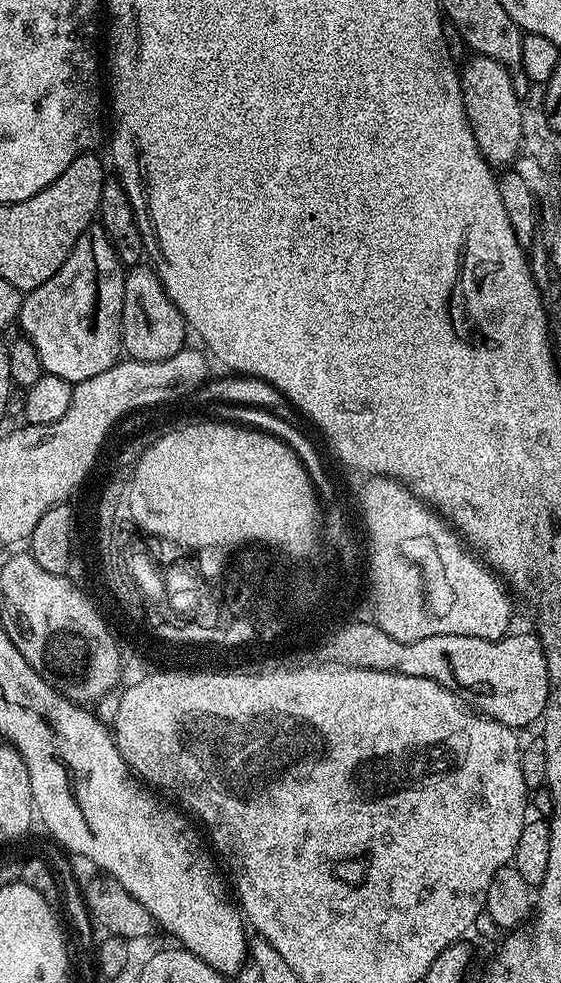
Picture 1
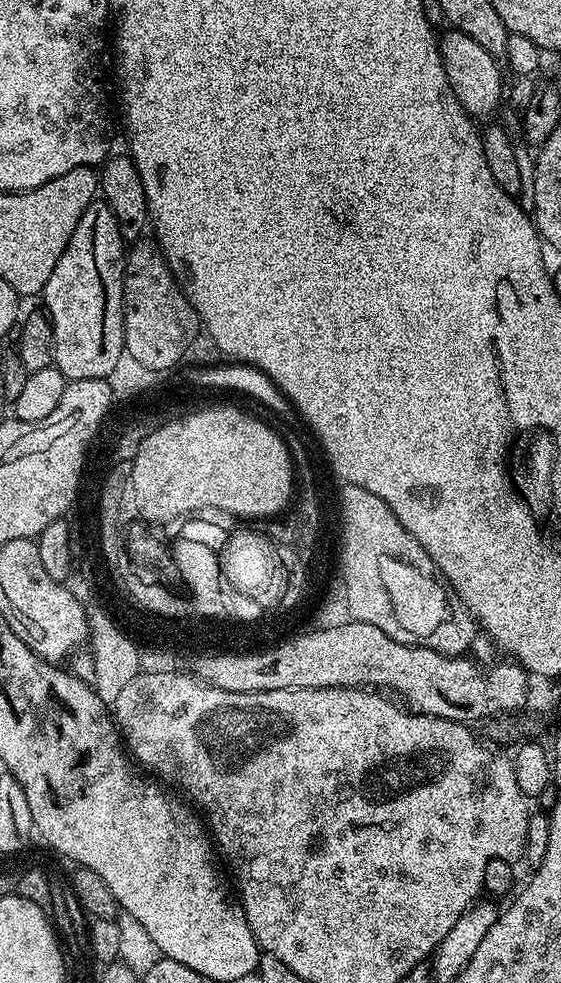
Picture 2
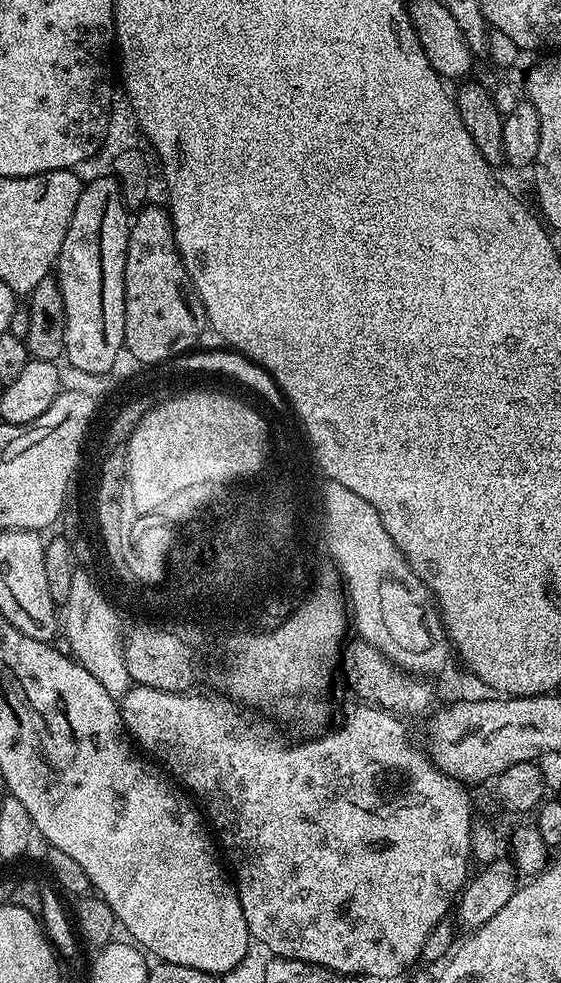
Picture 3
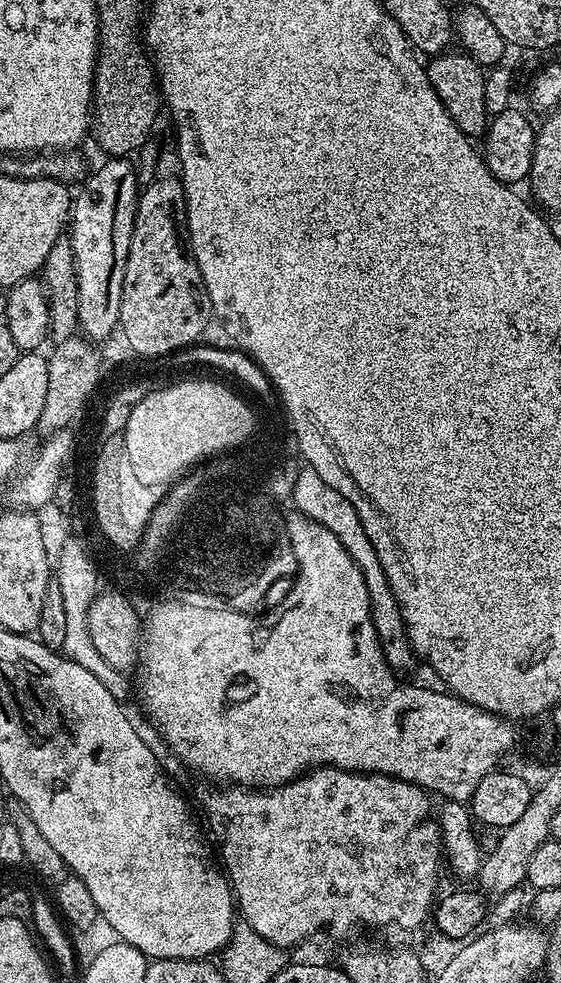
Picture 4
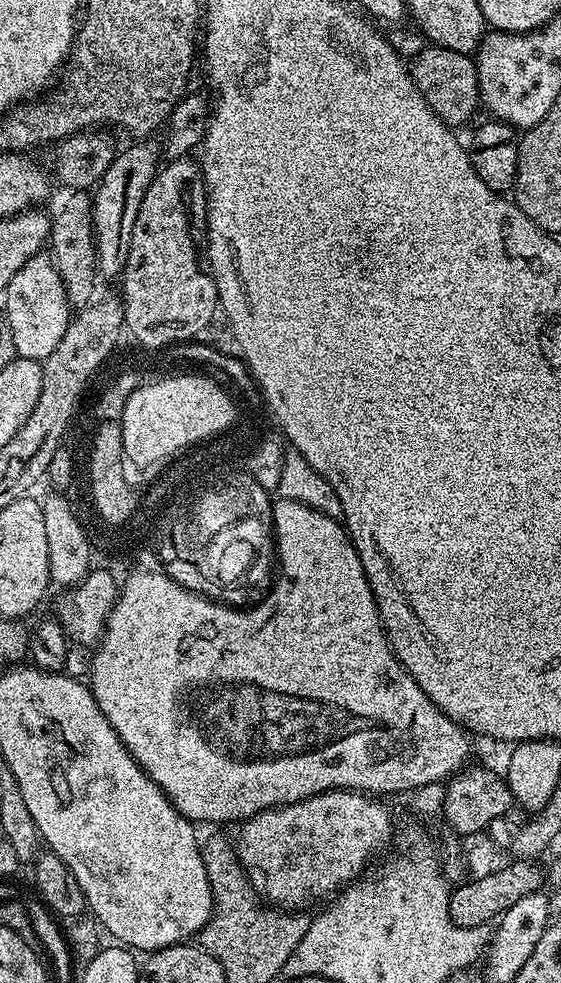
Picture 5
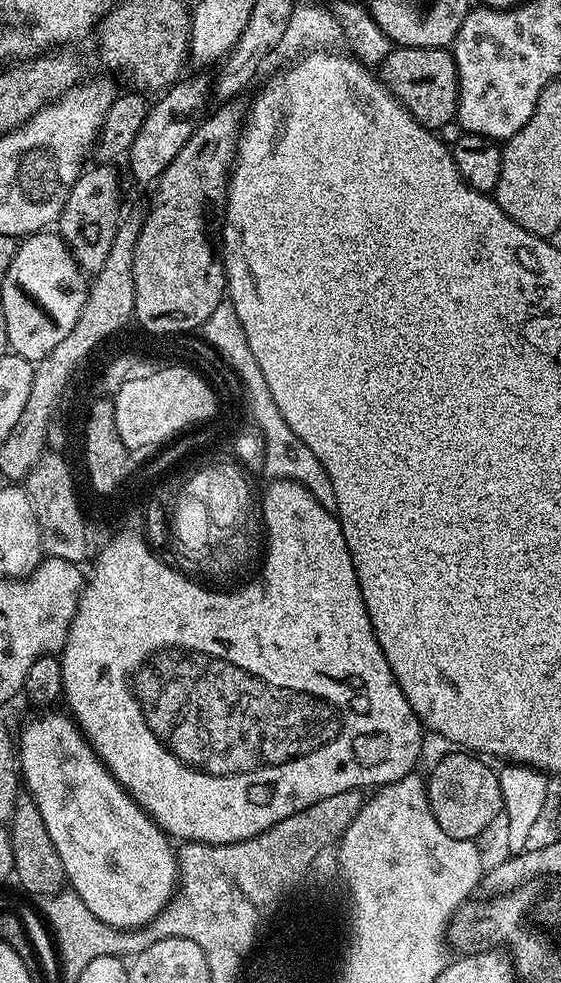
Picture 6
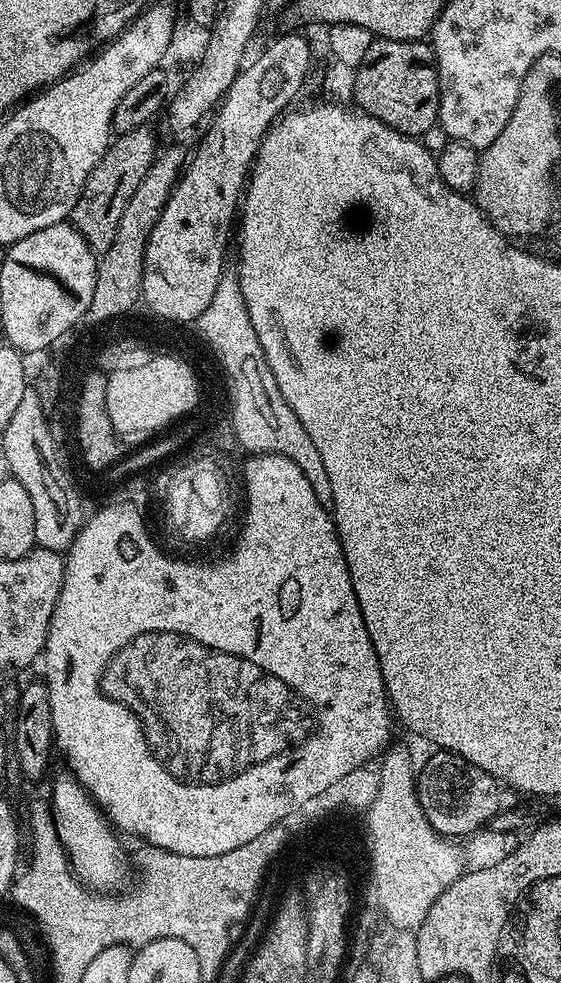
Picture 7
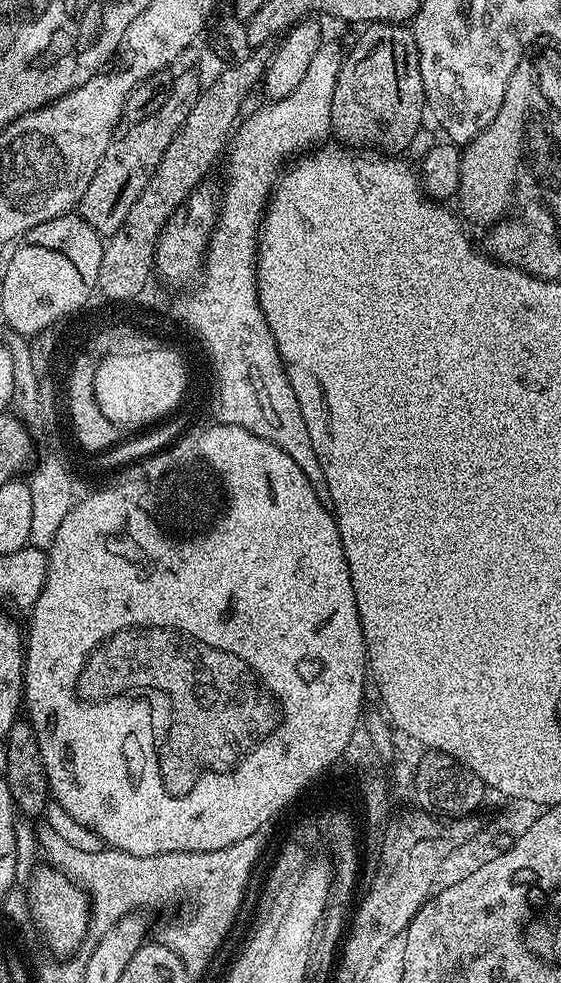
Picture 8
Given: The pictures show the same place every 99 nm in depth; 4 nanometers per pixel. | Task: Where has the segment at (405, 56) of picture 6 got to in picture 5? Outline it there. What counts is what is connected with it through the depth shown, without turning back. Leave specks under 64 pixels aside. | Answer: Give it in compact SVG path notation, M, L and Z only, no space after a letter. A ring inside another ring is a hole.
M426 46L417 56L410 60L412 80L418 86L420 96L426 98L428 109L434 110L445 125L464 124L476 108L481 107L480 87L478 86L478 70L472 56L458 54L458 50Z

